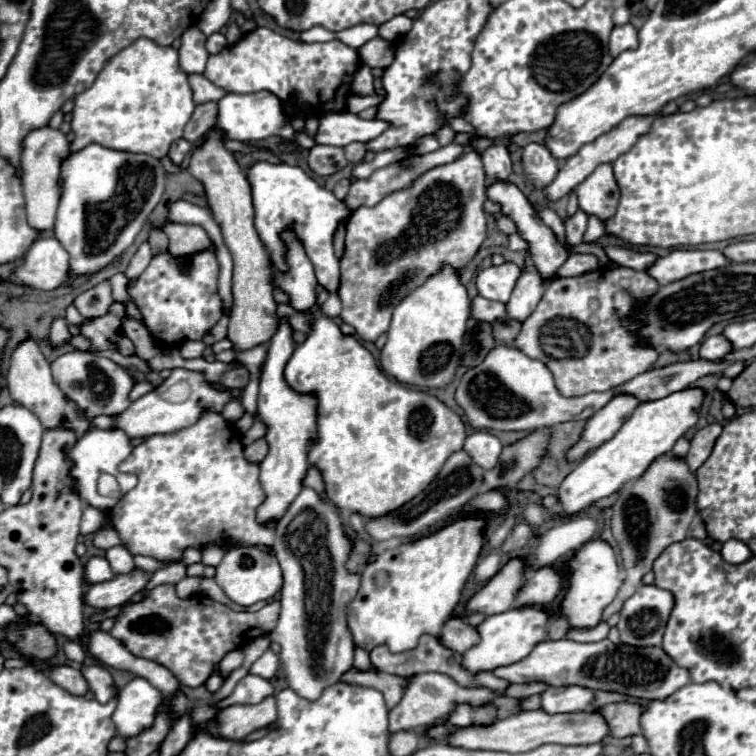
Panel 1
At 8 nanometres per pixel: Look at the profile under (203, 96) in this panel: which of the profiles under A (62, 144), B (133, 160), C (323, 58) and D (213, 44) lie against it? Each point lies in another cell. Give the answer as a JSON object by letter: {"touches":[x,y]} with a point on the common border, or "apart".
{"A":"apart","B":"apart","C":{"touches":[213,84]},"D":"apart"}

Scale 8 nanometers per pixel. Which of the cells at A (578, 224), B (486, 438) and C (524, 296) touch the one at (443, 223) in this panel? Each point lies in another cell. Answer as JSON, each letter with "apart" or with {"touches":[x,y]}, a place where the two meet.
{"A":"apart","B":"apart","C":"apart"}

